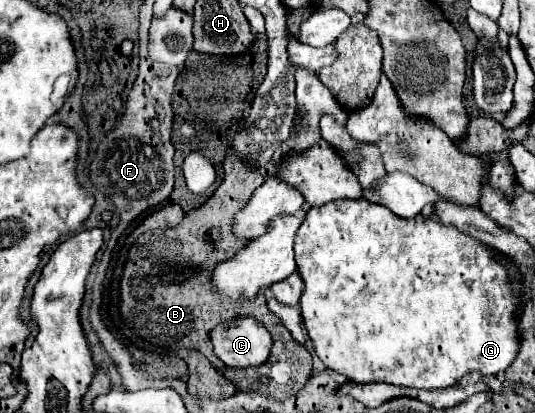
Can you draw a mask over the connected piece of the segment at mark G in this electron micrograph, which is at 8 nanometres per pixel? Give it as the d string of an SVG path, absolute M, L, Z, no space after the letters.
M365 198L333 200L325 206L317 206L307 212L295 236L295 262L297 262L297 272L305 284L299 302L301 302L305 330L313 344L313 350L327 368L347 376L353 382L363 382L363 384L387 382L387 384L411 386L411 388L449 388L457 382L457 378L473 370L479 370L483 374L501 374L509 368L509 364L517 356L519 350L517 320L513 318L517 300L513 300L513 294L507 286L507 270L493 260L493 250L489 250L489 246L477 242L473 236L461 234L457 228L443 226L433 218L421 218L421 216L417 216L415 220L403 220L397 218L397 214L393 214L389 208L381 204L377 206L375 202L369 202Z

